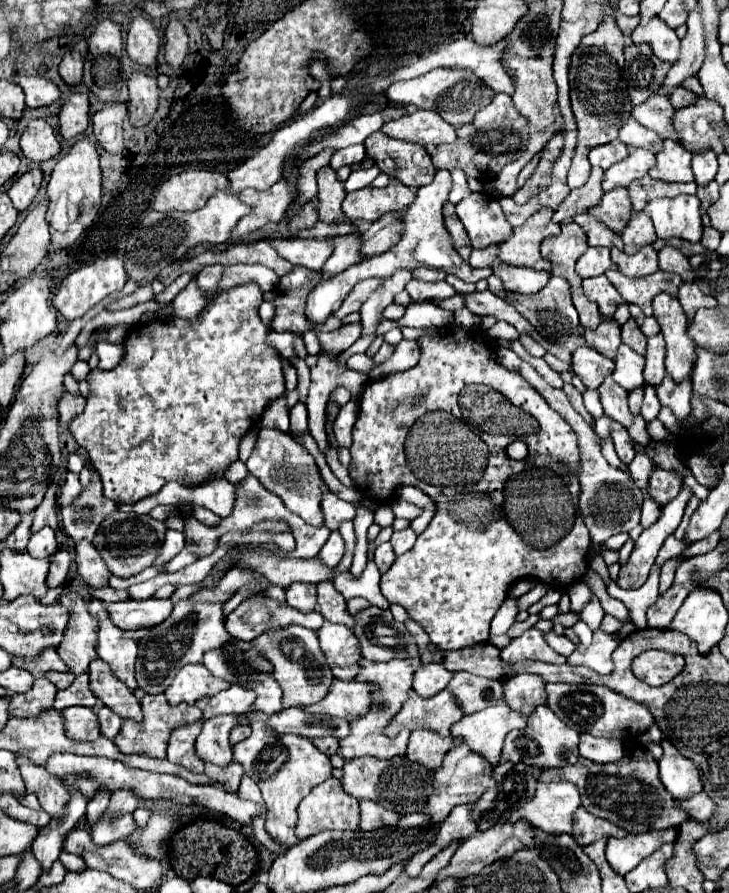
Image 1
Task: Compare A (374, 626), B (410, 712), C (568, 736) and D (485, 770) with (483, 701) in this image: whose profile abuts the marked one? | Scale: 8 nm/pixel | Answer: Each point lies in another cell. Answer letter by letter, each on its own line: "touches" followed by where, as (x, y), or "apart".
A: apart
B: touches (456, 699)
C: apart
D: apart

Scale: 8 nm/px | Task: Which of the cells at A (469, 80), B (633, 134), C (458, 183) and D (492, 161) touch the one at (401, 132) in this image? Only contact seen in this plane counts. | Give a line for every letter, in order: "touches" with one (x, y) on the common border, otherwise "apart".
A: touches (439, 116)
B: apart
C: apart
D: touches (453, 141)

